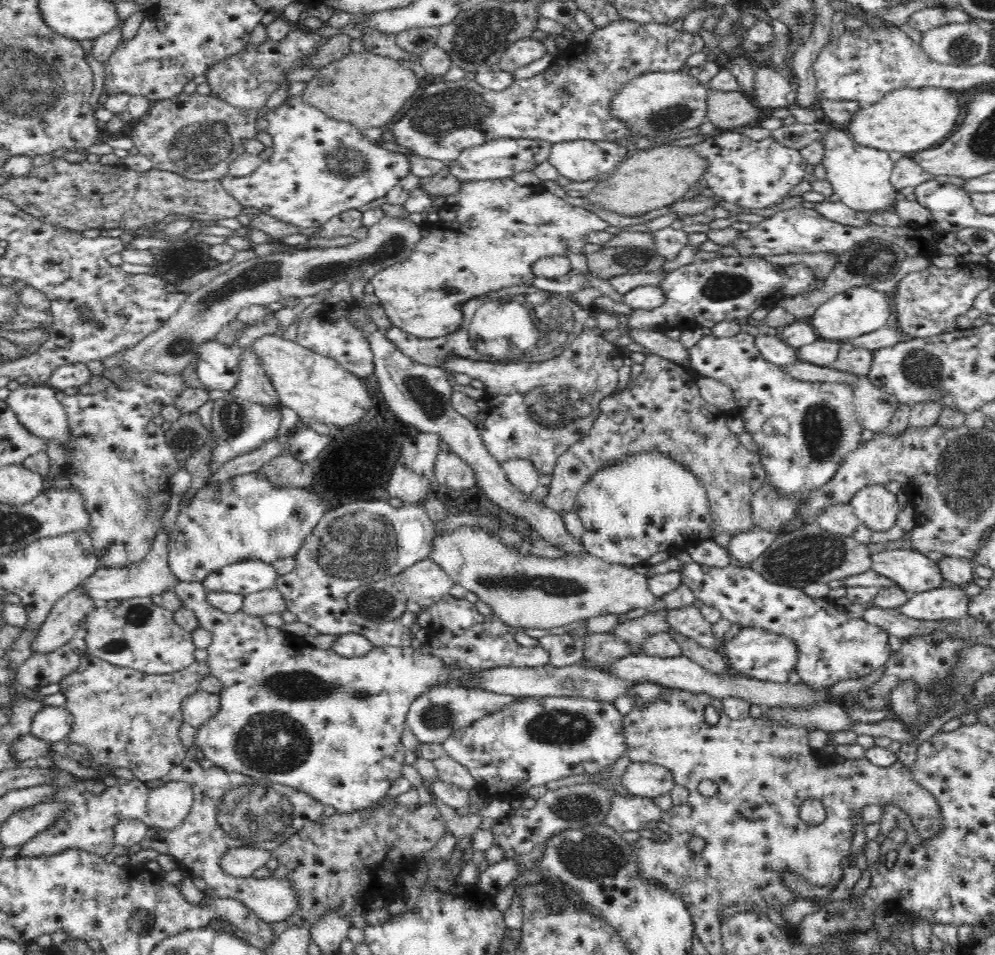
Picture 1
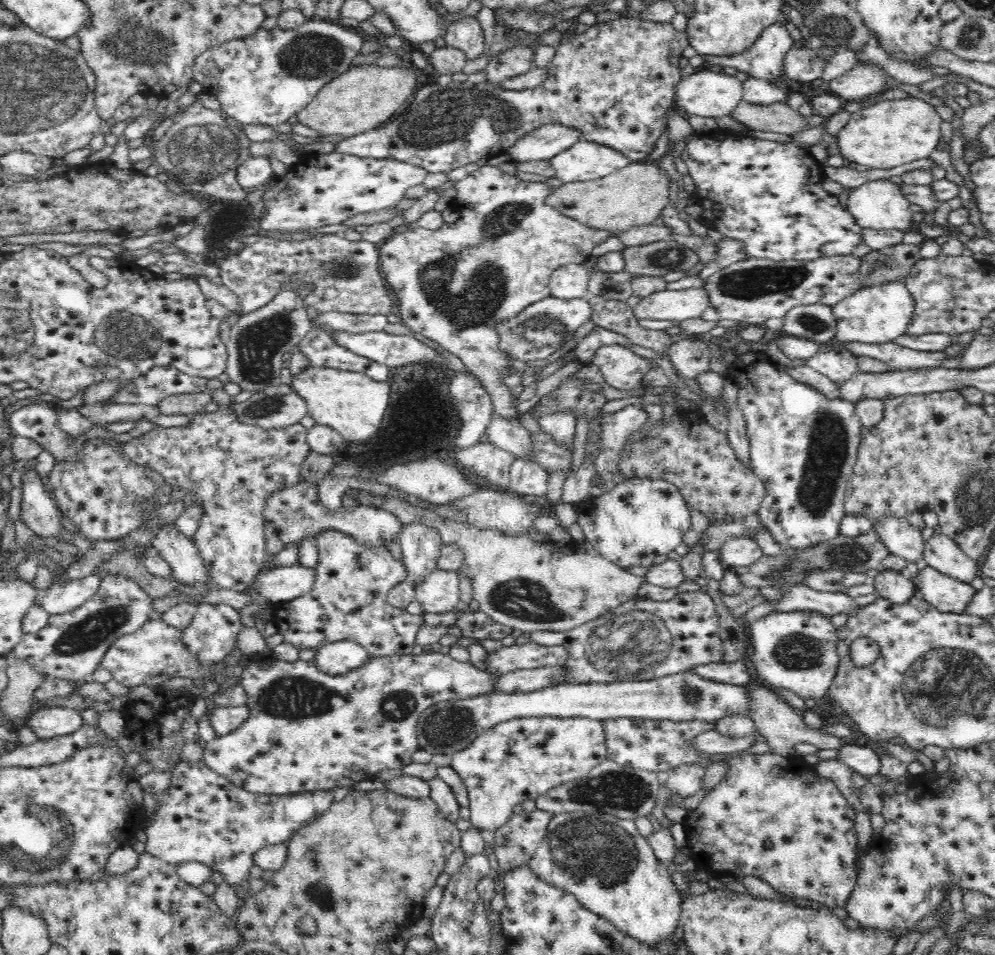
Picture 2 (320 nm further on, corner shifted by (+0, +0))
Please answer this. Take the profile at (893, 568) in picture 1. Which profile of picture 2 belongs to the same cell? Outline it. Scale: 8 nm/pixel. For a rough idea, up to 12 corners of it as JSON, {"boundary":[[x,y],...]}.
{"boundary":[[924,564],[911,581],[939,611],[964,613],[976,592]]}

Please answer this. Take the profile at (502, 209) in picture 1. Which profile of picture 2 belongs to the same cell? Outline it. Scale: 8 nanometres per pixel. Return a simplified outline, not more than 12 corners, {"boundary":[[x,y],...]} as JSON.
{"boundary":[[485,164],[378,244],[400,322],[505,418],[504,319],[615,236]]}

